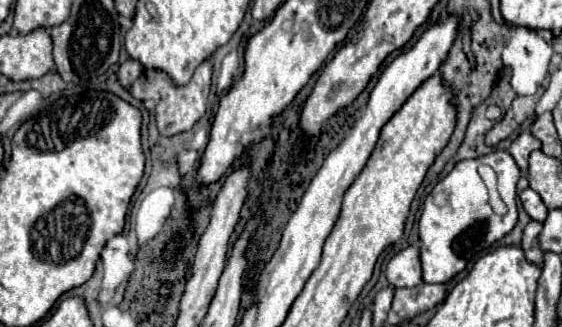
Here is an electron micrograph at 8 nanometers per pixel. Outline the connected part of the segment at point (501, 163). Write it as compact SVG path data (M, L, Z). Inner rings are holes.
M494 151L478 159L460 161L454 169L430 191L424 201L424 209L418 221L420 227L420 259L422 259L422 273L426 283L448 283L460 271L466 269L468 261L476 259L480 253L488 251L496 241L508 235L516 221L516 183L520 179L520 169L514 163L512 155L506 151ZM480 165L490 165L496 171L498 179L498 193L508 207L506 215L494 213L492 205L488 203L488 189L478 175Z

